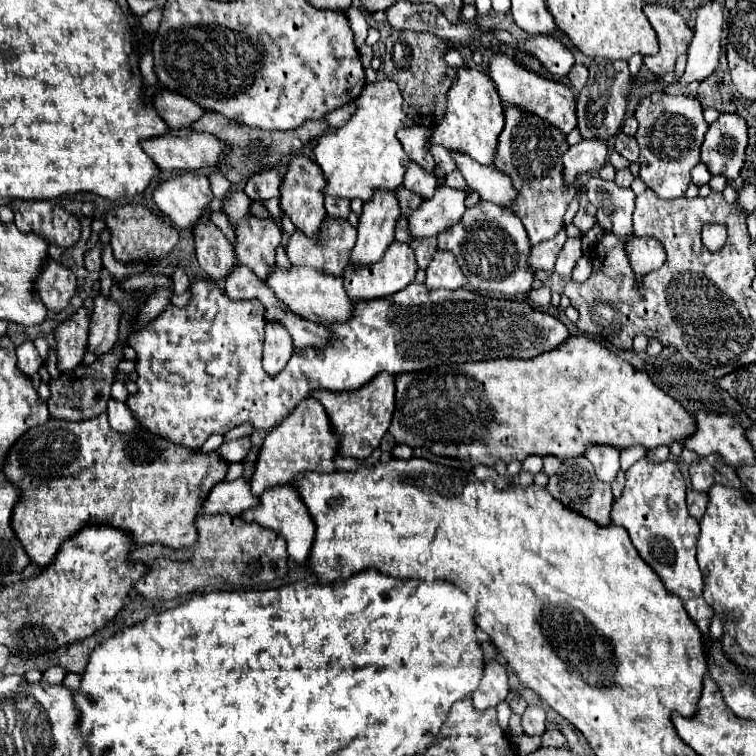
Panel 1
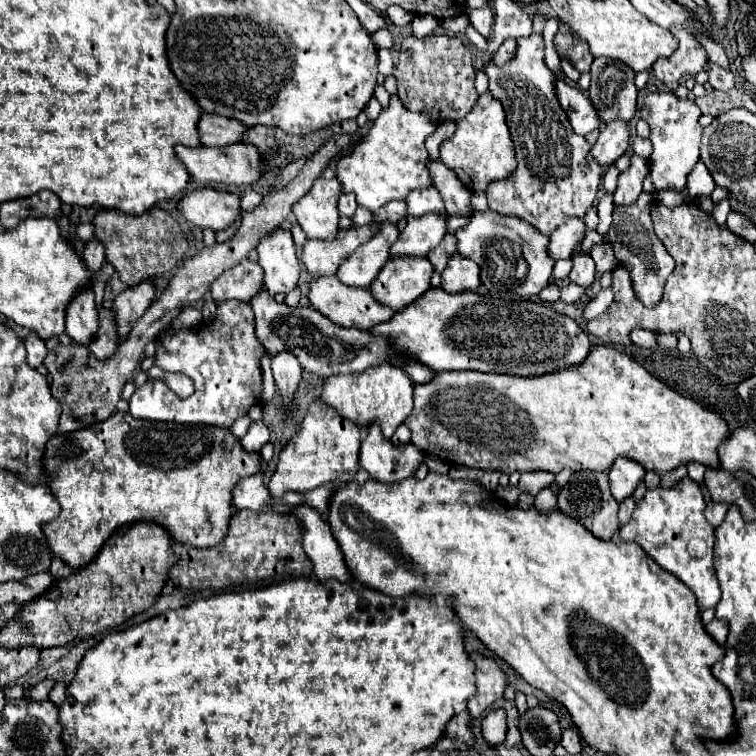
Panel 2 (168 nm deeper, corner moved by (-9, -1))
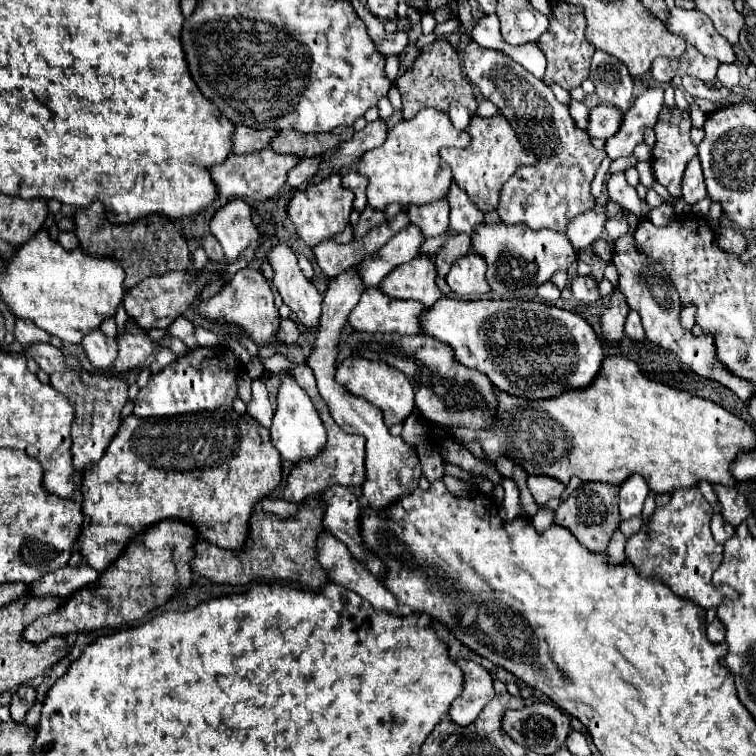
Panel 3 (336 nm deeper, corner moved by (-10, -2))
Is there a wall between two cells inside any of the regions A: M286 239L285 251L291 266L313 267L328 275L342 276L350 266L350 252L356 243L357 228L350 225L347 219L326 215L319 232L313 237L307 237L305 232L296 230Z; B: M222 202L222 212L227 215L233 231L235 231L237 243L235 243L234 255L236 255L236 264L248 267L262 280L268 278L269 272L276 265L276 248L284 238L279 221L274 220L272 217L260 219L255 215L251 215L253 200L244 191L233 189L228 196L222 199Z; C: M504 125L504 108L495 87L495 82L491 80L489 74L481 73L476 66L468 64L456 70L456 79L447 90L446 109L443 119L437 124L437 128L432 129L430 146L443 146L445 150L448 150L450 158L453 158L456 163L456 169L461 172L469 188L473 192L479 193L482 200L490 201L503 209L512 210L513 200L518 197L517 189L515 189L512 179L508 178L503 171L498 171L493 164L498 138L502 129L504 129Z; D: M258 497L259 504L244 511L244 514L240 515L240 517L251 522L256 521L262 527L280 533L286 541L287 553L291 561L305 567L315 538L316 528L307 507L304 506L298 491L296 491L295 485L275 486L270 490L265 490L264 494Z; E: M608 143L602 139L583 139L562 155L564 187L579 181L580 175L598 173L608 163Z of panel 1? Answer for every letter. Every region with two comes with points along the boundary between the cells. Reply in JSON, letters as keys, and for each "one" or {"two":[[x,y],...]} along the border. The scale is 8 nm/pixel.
{"A":"one","B":"one","C":{"two":[[448,150],[452,149],[466,153],[479,162],[492,164]]},"D":"one","E":"one"}

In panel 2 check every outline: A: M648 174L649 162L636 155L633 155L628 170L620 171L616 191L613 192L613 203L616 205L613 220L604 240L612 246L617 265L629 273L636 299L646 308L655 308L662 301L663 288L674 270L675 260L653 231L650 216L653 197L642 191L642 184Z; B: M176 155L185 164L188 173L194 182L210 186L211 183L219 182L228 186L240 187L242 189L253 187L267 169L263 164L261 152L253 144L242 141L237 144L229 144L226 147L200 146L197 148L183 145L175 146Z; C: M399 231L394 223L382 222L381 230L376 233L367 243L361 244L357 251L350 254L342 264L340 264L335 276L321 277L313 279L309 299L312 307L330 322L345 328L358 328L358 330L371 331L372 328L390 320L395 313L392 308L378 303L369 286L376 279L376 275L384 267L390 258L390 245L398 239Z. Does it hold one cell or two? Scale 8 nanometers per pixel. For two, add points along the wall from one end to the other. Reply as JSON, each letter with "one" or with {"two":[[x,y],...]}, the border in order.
{"A":{"two":[[642,191],[631,204],[616,206]]},"B":"one","C":{"two":[[335,274],[347,285],[368,288]]}}

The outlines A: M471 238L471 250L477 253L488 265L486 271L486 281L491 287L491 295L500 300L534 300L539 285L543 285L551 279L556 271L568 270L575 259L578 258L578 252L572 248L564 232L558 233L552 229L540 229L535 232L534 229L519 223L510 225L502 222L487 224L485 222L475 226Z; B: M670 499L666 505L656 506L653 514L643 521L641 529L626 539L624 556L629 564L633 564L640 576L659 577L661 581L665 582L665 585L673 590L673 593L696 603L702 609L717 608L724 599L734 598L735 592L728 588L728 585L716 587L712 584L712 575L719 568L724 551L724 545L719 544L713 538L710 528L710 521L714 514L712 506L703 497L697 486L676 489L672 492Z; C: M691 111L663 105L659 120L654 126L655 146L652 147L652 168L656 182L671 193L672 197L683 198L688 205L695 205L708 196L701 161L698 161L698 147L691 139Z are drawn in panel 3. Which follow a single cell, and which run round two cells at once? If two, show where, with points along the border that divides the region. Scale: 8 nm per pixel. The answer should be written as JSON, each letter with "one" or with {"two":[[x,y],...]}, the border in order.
{"A":"one","B":"one","C":{"two":[[697,158],[694,157],[684,168],[680,182],[681,197]]}}

